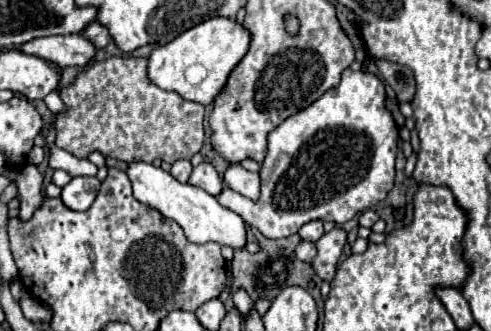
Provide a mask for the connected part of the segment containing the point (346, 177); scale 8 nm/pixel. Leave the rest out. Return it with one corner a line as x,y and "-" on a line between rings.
347,68
339,86
327,90
315,104
303,112
289,116
281,126
269,134
269,152
261,164
261,196
257,202
245,196
231,196
231,188
223,188
217,196
219,204
237,212
249,226
257,228
265,238
287,238
311,220
329,220
343,224
357,212
375,206
387,196
395,180
395,154
397,154
397,126
391,110
385,104
385,84
371,72
353,72

